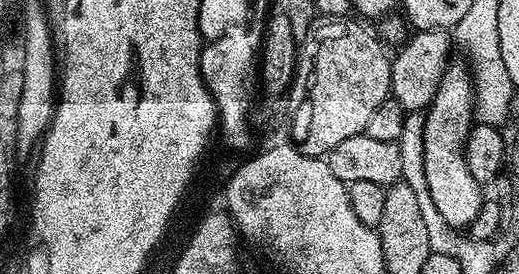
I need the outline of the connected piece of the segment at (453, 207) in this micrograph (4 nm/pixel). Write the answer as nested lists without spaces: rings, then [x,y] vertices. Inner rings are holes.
[[[448,64],[441,87],[437,87],[435,97],[426,110],[423,120],[423,158],[425,183],[429,183],[429,196],[437,206],[437,212],[445,223],[463,231],[471,226],[473,219],[477,219],[477,211],[481,211],[485,194],[479,190],[482,189],[480,181],[469,175],[469,163],[465,159],[467,136],[471,133],[475,111],[473,77],[466,64],[455,64]]]

